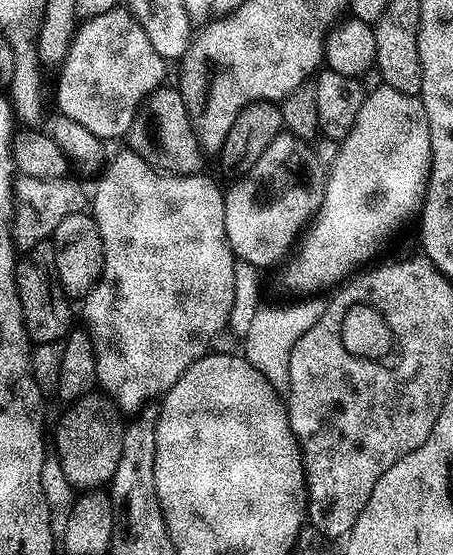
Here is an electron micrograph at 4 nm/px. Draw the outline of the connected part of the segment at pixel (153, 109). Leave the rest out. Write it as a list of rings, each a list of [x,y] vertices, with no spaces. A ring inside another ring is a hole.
[[[160,85],[147,96],[139,108],[131,128],[127,130],[125,143],[132,151],[142,157],[150,167],[169,175],[193,175],[200,170],[205,160],[204,152],[199,146],[193,125],[189,121],[189,113],[185,109],[185,101],[181,97],[178,86]]]

